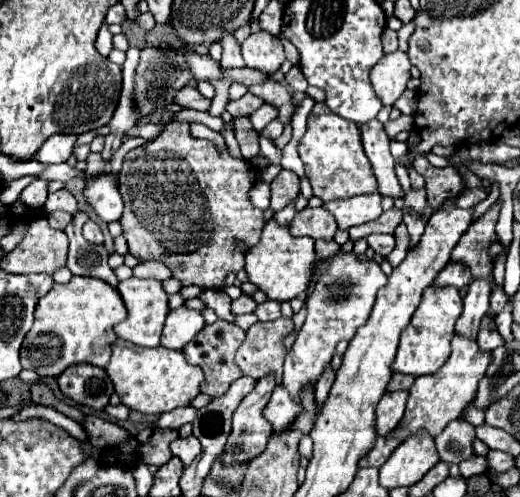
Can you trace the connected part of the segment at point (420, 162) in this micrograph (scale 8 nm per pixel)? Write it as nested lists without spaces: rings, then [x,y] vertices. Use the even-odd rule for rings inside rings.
[[[418,156],[412,162],[414,170],[424,176],[426,180],[426,196],[428,196],[428,206],[438,210],[444,198],[450,198],[452,194],[458,194],[464,190],[464,180],[460,178],[458,170],[454,166],[446,168],[434,168],[424,156]]]

